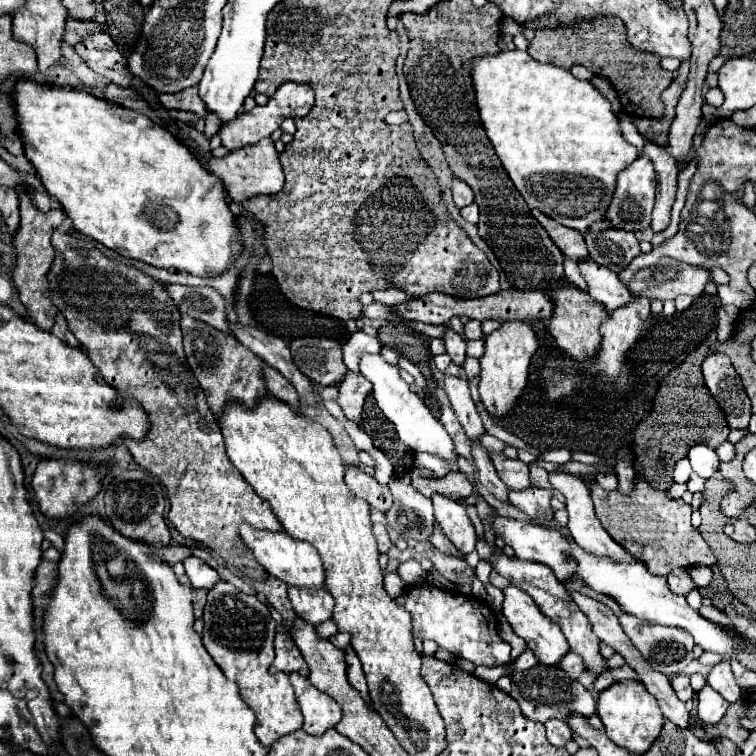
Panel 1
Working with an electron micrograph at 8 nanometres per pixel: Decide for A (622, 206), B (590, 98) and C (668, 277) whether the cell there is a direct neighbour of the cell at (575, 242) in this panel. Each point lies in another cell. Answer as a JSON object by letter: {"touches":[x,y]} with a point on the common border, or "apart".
{"A":"apart","B":{"touches":[557,221]},"C":"apart"}

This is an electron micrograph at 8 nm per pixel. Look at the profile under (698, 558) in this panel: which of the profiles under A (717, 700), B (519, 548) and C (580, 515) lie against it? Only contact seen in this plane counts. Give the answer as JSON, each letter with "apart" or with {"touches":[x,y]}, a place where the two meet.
{"A":"apart","B":{"touches":[649,570]},"C":{"touches":[603,526]}}

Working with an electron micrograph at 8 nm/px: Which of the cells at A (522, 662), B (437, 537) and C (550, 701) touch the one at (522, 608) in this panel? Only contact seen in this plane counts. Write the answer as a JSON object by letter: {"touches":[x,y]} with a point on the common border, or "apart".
{"A":{"touches":[533,654]},"B":"apart","C":{"touches":[547,665]}}

